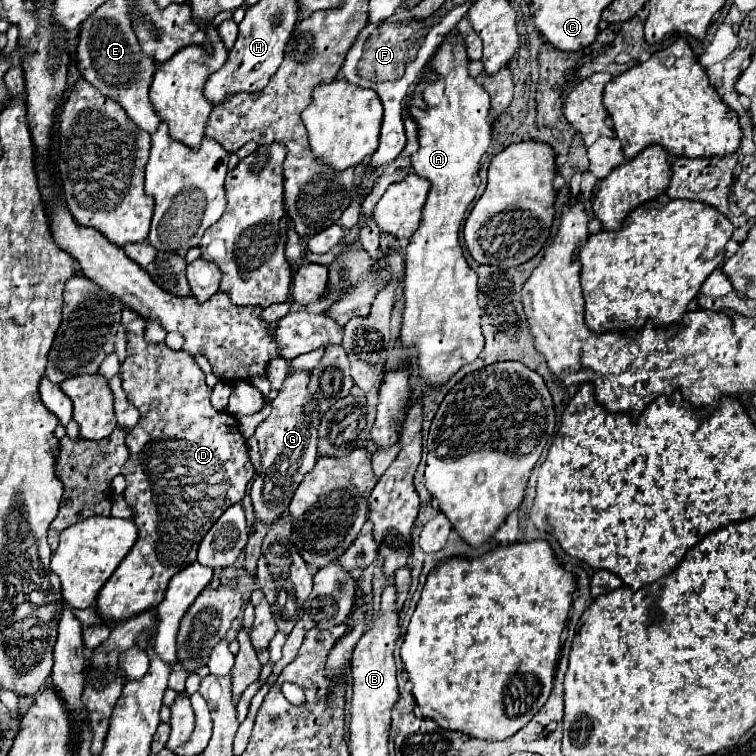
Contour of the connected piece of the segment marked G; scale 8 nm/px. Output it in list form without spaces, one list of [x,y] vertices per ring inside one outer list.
[[[292,370],[278,396],[272,400],[270,416],[256,428],[256,440],[262,452],[262,470],[258,472],[254,486],[252,486],[252,502],[256,518],[270,524],[276,520],[290,504],[298,484],[302,482],[304,474],[314,468],[318,458],[316,440],[318,440],[318,426],[320,414],[316,398],[308,392],[310,384],[310,370]]]

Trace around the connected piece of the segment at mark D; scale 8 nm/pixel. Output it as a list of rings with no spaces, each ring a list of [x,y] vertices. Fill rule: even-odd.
[[[126,306],[122,310],[122,326],[128,330],[128,358],[122,364],[120,374],[122,388],[128,400],[140,412],[138,424],[126,436],[126,448],[130,456],[122,466],[122,474],[128,484],[124,500],[134,512],[132,520],[138,526],[138,540],[98,594],[96,612],[100,618],[112,622],[122,622],[138,616],[150,608],[156,608],[164,600],[170,578],[196,562],[200,540],[232,504],[244,498],[246,486],[256,472],[248,456],[246,440],[238,432],[236,418],[232,414],[216,410],[210,404],[212,390],[206,386],[206,376],[198,368],[196,360],[188,352],[170,350],[164,342],[146,342],[146,320]]]

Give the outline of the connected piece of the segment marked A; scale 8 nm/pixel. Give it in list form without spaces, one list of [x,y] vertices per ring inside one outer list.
[[[452,30],[434,52],[430,60],[430,70],[440,76],[422,92],[426,108],[410,104],[410,116],[418,126],[418,150],[412,154],[412,168],[418,176],[430,182],[430,192],[422,210],[422,222],[410,238],[410,246],[406,248],[406,262],[404,262],[406,304],[404,304],[400,340],[406,350],[418,352],[420,376],[430,384],[440,386],[448,382],[450,376],[454,376],[462,366],[476,360],[484,348],[484,336],[480,330],[482,310],[478,306],[478,276],[464,258],[458,234],[464,212],[474,200],[476,190],[480,186],[480,176],[478,176],[480,158],[484,156],[484,152],[492,142],[492,122],[490,122],[490,96],[468,74],[466,42],[456,30]]]

